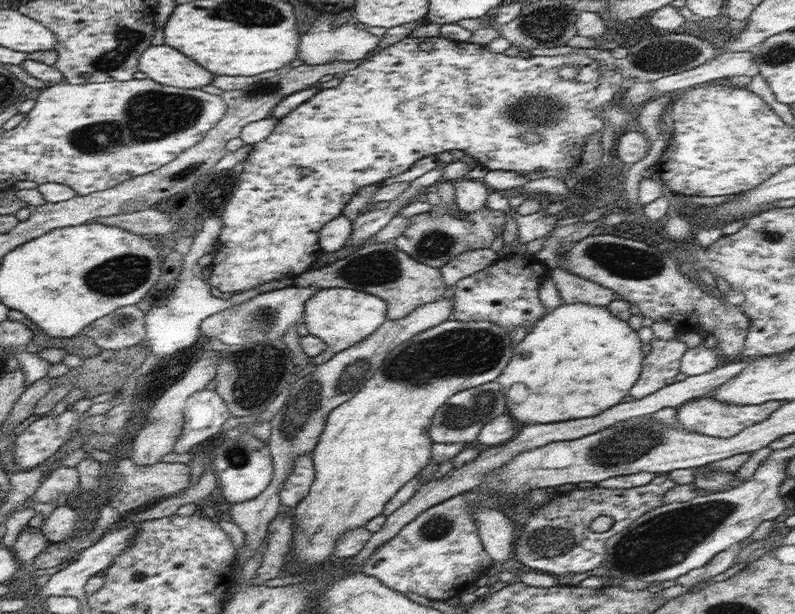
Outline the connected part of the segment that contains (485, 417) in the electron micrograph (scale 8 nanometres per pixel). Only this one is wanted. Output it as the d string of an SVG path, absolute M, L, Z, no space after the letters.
M497 380L461 390L436 410L432 427L429 429L430 438L433 443L468 445L478 439L484 425L496 416L504 414L506 410L508 408L505 405L505 396Z

